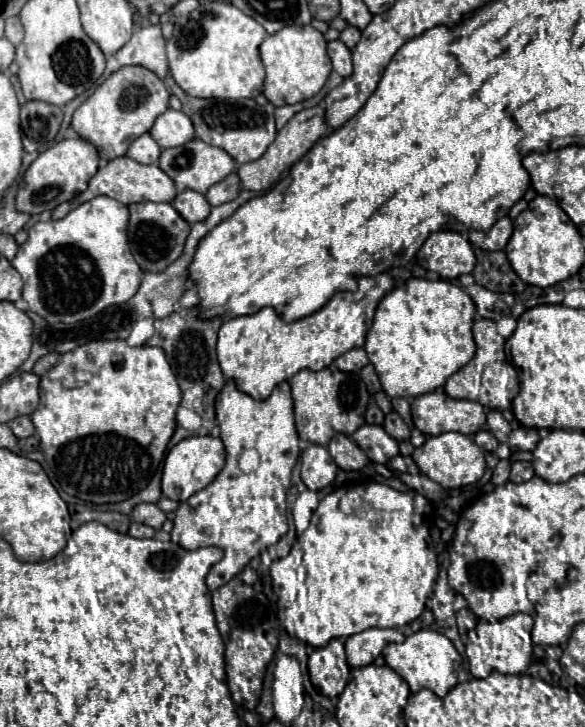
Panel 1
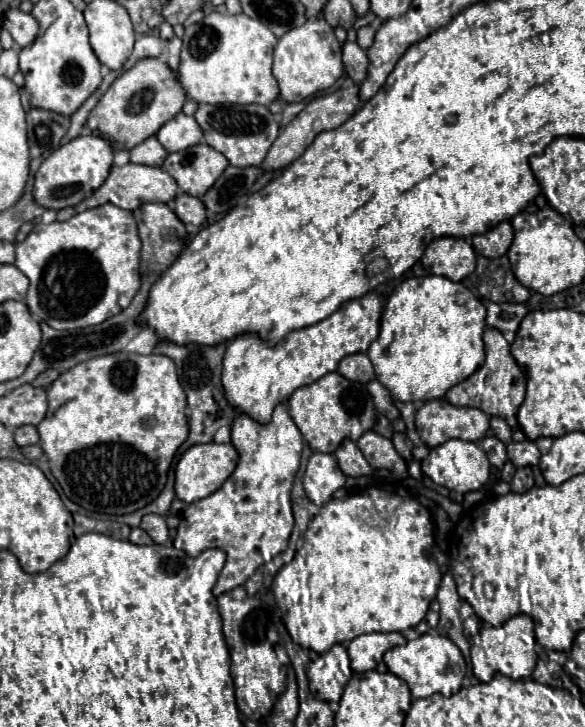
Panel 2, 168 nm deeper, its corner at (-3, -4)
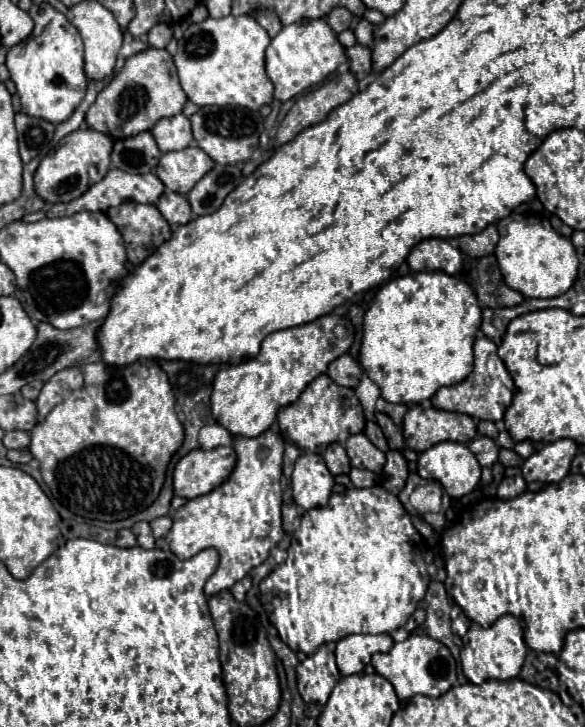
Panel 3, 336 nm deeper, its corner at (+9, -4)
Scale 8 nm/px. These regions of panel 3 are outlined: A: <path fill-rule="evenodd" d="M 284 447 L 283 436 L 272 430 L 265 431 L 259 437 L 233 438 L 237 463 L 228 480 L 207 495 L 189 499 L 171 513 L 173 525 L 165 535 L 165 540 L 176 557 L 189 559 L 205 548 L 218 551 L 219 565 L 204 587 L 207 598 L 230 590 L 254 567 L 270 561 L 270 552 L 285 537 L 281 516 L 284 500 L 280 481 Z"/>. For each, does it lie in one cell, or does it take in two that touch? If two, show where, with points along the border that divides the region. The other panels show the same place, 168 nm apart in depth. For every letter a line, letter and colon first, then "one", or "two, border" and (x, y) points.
A: one

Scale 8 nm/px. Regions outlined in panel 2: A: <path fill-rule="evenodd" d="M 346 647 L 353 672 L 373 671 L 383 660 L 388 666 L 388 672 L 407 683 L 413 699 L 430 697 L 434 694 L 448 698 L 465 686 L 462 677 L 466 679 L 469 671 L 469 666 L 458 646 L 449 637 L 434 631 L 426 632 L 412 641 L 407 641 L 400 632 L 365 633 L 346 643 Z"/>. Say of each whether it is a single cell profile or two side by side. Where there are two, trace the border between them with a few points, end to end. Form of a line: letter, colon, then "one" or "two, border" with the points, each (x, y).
A: two, border (407, 642), (402, 645), (392, 646), (382, 656), (383, 659)

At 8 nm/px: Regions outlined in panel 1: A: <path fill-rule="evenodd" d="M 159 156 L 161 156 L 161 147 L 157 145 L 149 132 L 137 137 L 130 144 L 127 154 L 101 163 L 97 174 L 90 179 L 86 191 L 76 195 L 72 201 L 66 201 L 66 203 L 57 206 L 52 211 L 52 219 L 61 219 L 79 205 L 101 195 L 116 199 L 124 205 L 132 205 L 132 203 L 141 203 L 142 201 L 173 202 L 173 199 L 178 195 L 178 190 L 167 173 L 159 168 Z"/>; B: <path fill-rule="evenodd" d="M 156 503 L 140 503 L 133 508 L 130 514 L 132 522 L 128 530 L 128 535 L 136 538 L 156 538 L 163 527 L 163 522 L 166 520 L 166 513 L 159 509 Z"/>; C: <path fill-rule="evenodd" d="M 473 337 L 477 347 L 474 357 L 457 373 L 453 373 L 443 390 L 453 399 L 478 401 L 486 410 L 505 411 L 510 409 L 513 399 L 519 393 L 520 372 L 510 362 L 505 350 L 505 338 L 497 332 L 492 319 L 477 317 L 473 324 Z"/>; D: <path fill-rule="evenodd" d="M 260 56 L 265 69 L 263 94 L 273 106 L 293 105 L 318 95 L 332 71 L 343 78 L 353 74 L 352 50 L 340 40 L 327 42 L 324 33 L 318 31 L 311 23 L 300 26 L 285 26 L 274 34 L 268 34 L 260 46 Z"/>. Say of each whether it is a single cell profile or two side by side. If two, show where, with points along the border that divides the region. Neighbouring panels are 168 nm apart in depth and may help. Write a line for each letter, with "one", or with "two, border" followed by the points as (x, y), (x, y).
A: two, border (126, 155), (139, 162), (157, 164)
B: two, border (132, 522), (147, 524), (157, 534)
C: one
D: two, border (328, 42), (326, 44), (326, 52), (330, 59), (331, 67), (334, 70)

